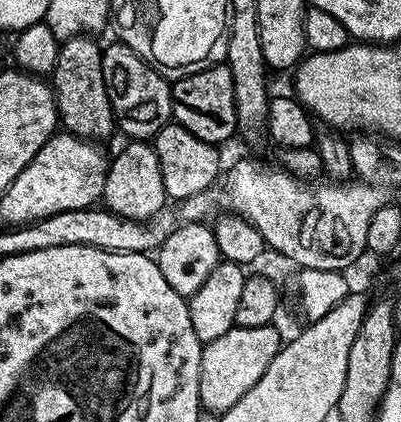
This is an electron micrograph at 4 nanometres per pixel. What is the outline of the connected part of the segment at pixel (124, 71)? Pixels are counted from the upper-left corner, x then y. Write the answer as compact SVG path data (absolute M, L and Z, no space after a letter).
M114 42L102 48L103 76L118 130L135 141L150 140L171 119L171 83L129 45Z

